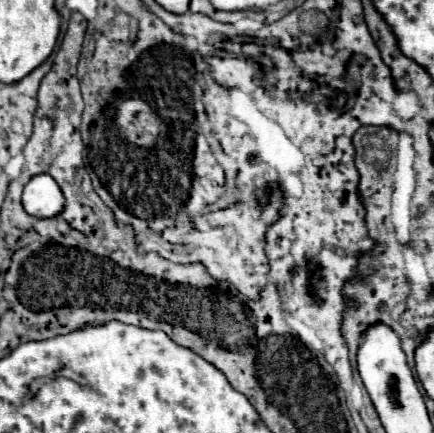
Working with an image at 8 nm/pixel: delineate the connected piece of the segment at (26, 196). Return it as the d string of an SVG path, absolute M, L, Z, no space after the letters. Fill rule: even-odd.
M38 174L24 186L22 204L30 216L54 218L64 210L64 202L66 198L60 186L48 174Z

